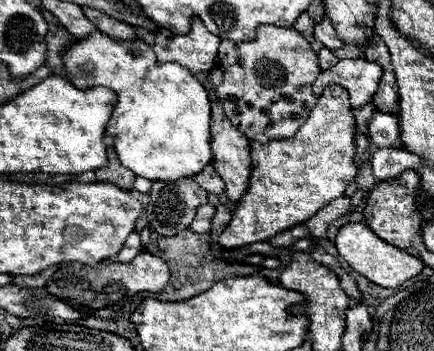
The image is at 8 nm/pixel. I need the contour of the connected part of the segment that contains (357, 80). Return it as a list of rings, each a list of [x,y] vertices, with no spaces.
[[[342,59],[334,67],[320,73],[312,91],[318,97],[326,85],[340,85],[350,93],[352,109],[360,109],[372,101],[382,77],[382,67],[366,59]]]

